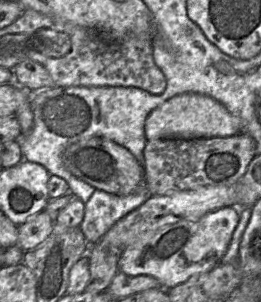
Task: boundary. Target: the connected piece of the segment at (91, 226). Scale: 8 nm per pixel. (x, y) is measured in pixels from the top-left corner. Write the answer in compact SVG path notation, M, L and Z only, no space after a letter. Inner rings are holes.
M96 189L85 203L85 214L80 224L89 247L97 243L101 237L121 218L137 209L151 197L138 190L129 195L116 195Z

